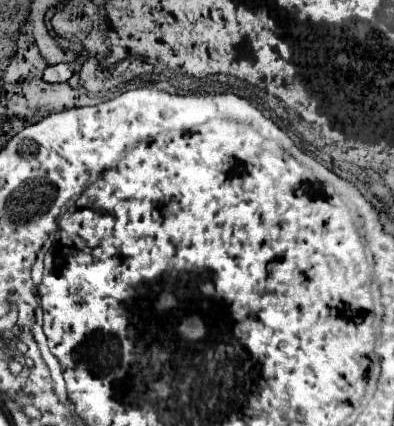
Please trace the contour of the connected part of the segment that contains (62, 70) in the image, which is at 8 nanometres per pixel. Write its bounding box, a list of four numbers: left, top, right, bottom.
[44,62,74,82]

